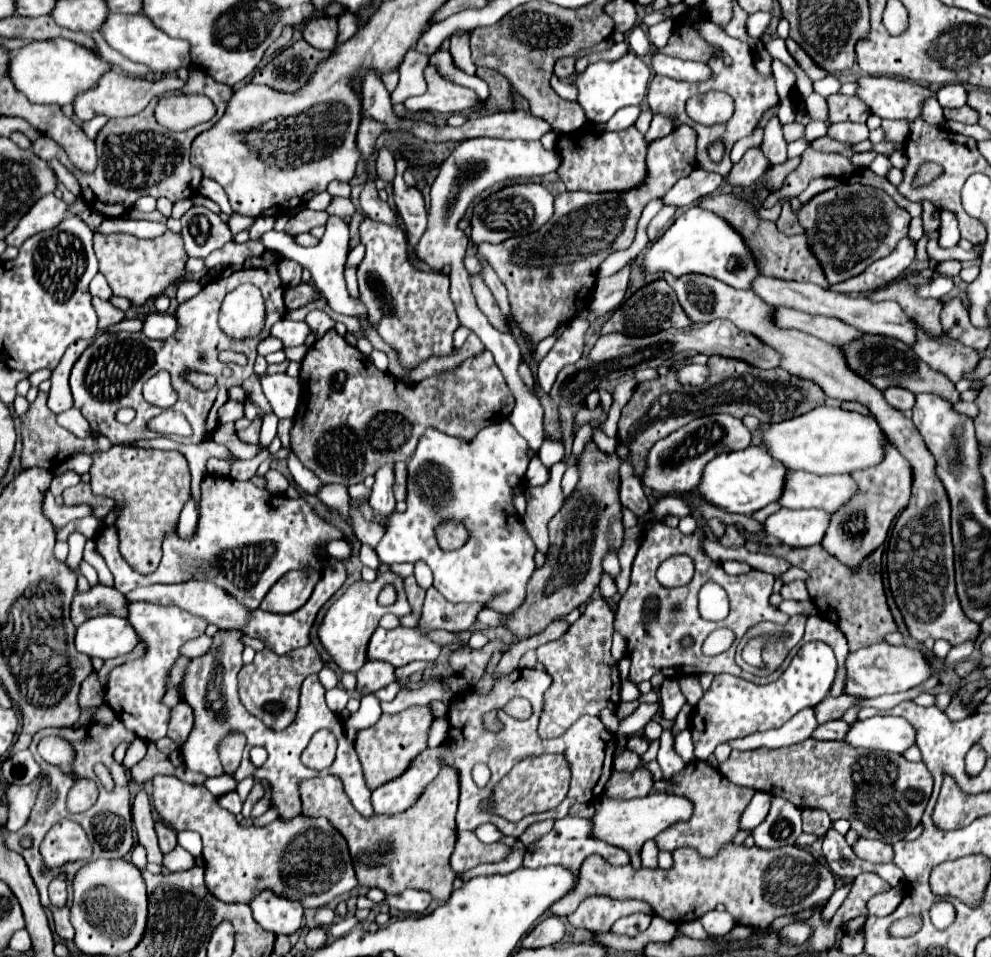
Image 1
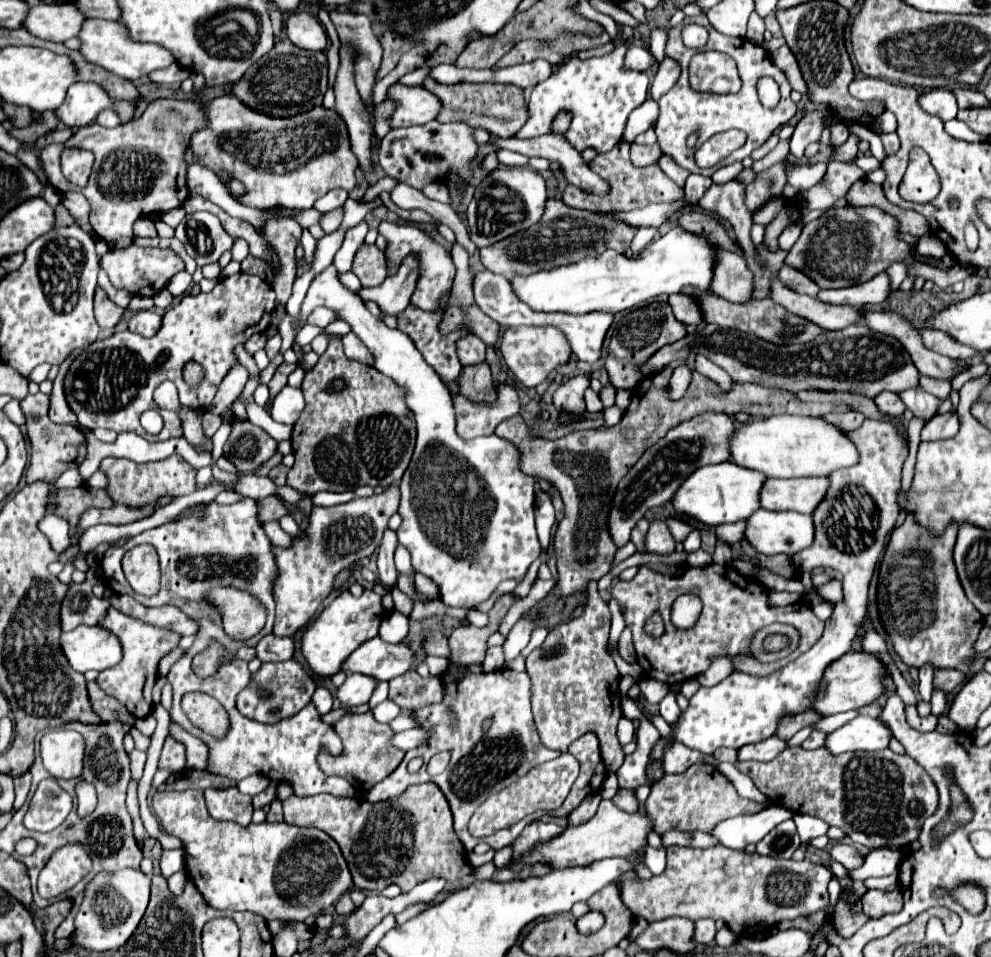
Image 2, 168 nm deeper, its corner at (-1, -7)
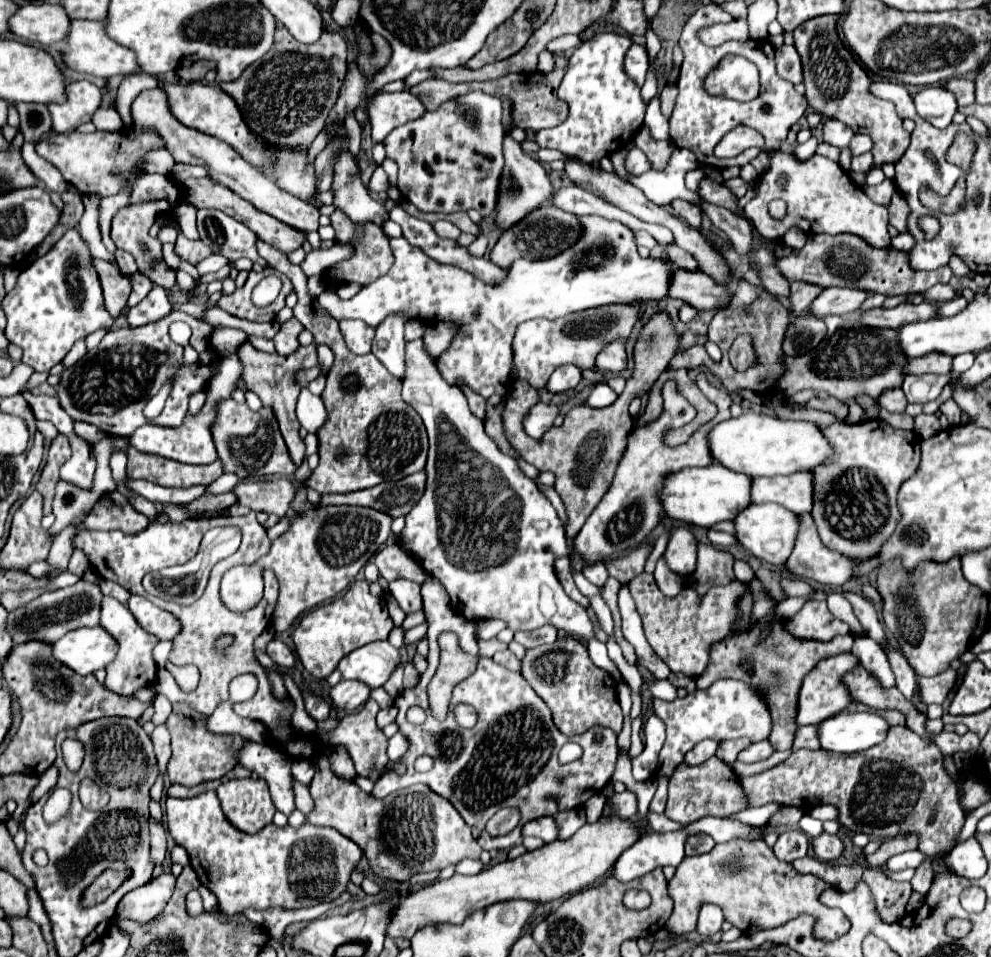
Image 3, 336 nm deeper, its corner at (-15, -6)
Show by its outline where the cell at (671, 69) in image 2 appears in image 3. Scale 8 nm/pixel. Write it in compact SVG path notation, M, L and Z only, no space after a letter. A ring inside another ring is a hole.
M665 86L665 88L663 88L663 94L659 92L659 98L661 98L661 114L663 114L665 118L669 118L669 116L671 116L671 110L673 110L673 106L675 106L675 98L677 98L675 86Z

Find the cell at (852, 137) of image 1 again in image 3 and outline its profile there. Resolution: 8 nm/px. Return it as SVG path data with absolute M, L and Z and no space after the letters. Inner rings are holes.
M825 120L823 122L823 142L831 144L831 146L847 148L853 134L855 132L849 126L843 126L843 122L839 122L839 120Z

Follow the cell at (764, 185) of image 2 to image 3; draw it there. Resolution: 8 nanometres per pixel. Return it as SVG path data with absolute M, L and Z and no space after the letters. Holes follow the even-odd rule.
M737 126L729 130L715 146L715 154L735 156L749 146L757 146L770 154L769 170L759 180L757 196L749 204L745 204L743 210L743 216L753 222L759 234L769 240L781 240L789 228L797 226L805 234L855 234L875 248L885 248L891 244L891 236L887 232L887 208L871 202L863 188L859 188L839 164L819 154L815 154L807 162L797 162L793 154L781 150L769 151L765 149L763 136L749 126ZM781 176L787 178L785 184L779 182ZM775 198L785 200L789 206L789 214L783 220L771 218L767 212L767 204Z

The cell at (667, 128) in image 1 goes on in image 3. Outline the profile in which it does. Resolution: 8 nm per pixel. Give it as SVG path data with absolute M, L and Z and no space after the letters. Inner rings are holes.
M631 148L627 158L625 158L625 170L629 174L643 174L643 172L647 172L649 170L647 156L639 148Z

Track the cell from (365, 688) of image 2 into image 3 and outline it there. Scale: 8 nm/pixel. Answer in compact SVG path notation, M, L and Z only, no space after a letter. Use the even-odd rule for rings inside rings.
M339 682L337 686L331 688L329 698L335 708L343 708L347 712L355 710L359 704L369 700L369 692L365 686L359 686L359 682Z

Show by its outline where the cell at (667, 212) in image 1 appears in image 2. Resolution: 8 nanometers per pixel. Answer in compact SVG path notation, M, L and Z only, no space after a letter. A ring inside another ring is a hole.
M641 227L639 231L637 231L637 235L635 235L635 239L633 239L633 243L631 243L631 249L633 249L633 253L641 253L653 239L655 239L655 235L657 235L657 227Z

